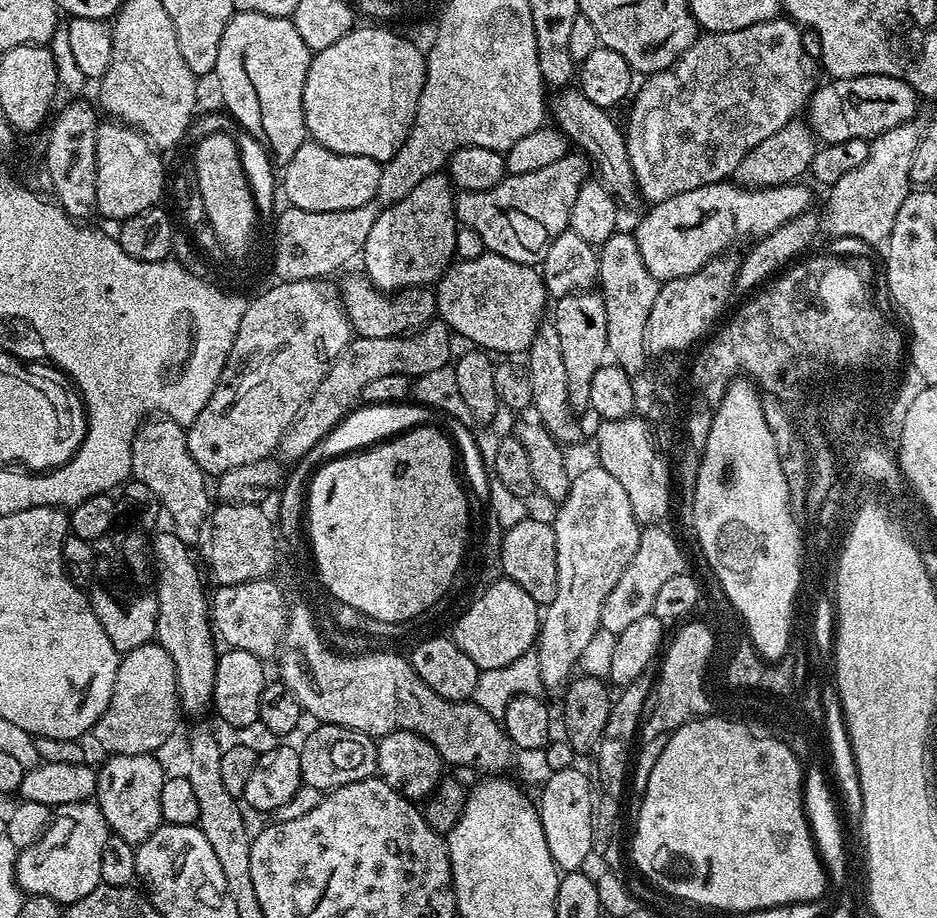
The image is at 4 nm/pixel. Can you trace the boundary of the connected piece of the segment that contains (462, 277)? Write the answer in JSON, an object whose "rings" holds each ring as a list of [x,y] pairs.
{"rings":[[[485,250],[482,255],[478,258],[470,258],[469,260],[457,259],[455,262],[448,265],[448,269],[444,271],[444,275],[436,281],[434,285],[434,291],[436,293],[436,315],[439,319],[449,328],[457,337],[461,336],[464,340],[469,340],[469,345],[475,346],[477,349],[481,349],[488,354],[495,354],[494,352],[504,352],[500,354],[524,354],[527,353],[529,346],[534,342],[536,337],[536,331],[532,329],[532,324],[530,324],[530,330],[518,330],[514,326],[510,326],[510,304],[516,304],[516,302],[522,302],[522,300],[534,300],[538,302],[541,300],[543,304],[547,305],[549,303],[550,297],[546,286],[544,285],[543,275],[533,265],[531,264],[519,264],[518,262],[510,262],[510,258],[502,258],[498,254]]]}

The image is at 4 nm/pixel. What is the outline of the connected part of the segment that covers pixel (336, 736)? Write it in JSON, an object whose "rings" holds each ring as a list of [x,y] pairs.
{"rings":[[[333,724],[315,725],[316,729],[304,740],[304,745],[299,745],[300,753],[300,779],[306,786],[314,786],[319,792],[329,793],[334,788],[341,788],[350,782],[371,780],[377,775],[378,754],[376,753],[377,741],[373,737],[362,734],[358,730],[350,730],[346,726]]]}

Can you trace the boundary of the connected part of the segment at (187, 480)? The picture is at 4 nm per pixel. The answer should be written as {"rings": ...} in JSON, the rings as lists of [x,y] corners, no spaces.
{"rings":[[[167,418],[145,419],[132,443],[132,476],[157,495],[161,509],[172,519],[171,531],[181,542],[189,546],[201,543],[210,520],[210,484],[198,462],[190,458],[188,434],[181,424]]]}

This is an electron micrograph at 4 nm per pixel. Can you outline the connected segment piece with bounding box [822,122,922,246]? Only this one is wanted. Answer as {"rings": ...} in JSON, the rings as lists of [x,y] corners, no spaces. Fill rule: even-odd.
{"rings":[[[909,122],[886,130],[868,146],[866,161],[856,170],[850,170],[838,182],[827,189],[828,202],[822,212],[822,228],[837,238],[856,237],[873,246],[885,243],[893,232],[894,219],[898,209],[912,191],[909,178],[914,150],[918,150],[921,125]]]}

